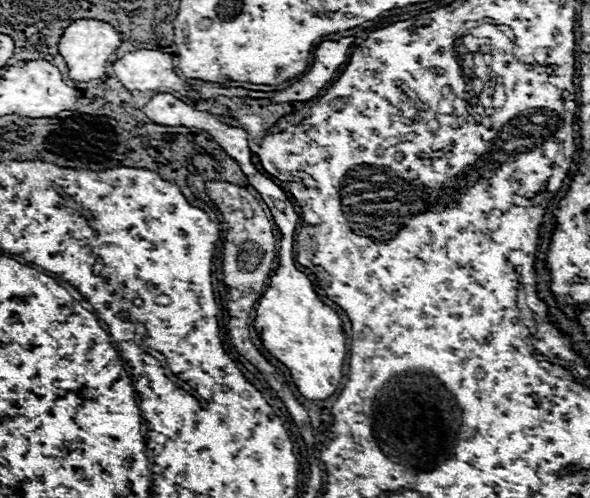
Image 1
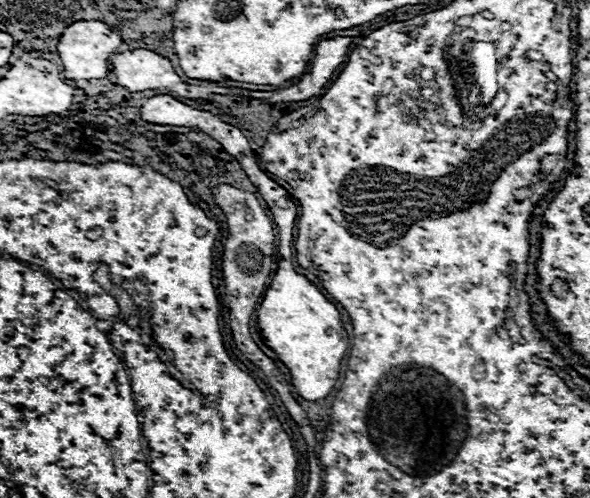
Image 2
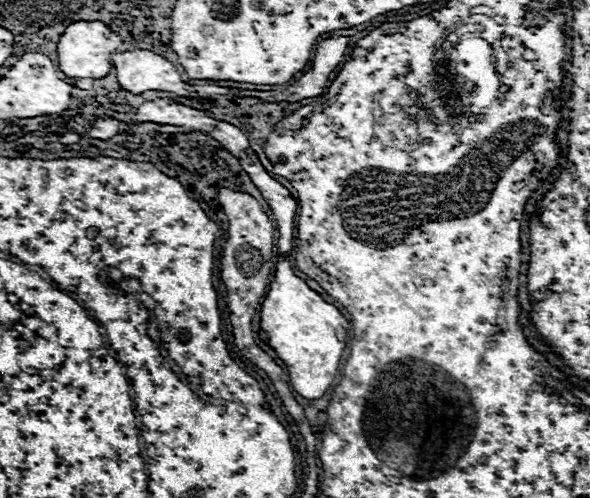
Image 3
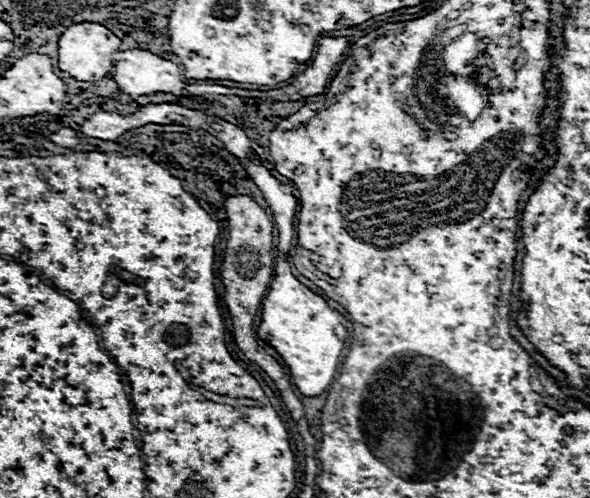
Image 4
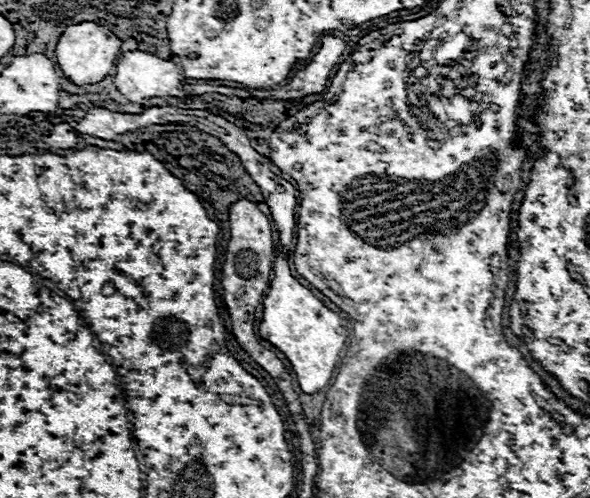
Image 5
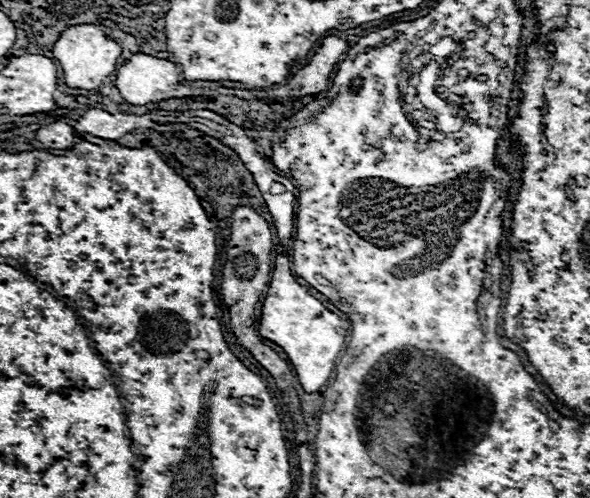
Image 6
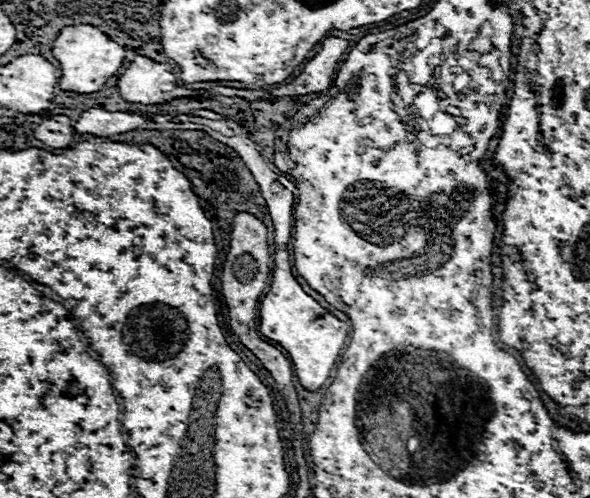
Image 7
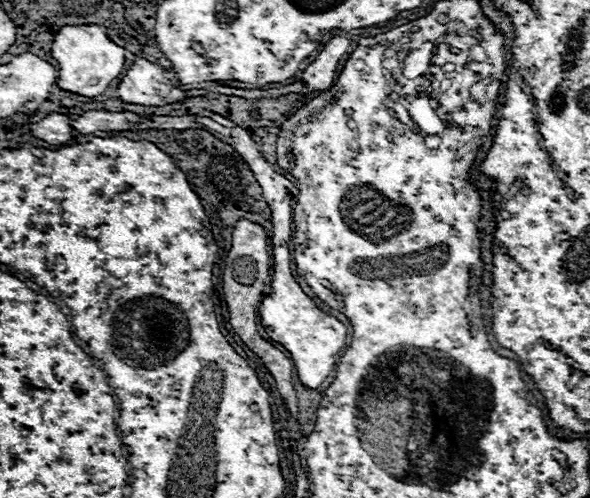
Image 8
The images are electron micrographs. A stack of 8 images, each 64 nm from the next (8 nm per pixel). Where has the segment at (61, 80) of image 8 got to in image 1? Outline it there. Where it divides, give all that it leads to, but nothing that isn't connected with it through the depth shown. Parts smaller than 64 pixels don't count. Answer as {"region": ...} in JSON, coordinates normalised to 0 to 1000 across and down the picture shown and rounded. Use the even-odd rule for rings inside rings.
{"region":[[[125,40],[125,48],[119,48],[98,88],[98,104],[108,116],[112,133],[115,133],[115,157],[119,161],[136,161],[136,165],[149,165],[159,157],[173,157],[176,153],[176,133],[186,108],[193,108],[203,96],[207,80],[200,72],[200,64],[173,44],[173,40]]]}

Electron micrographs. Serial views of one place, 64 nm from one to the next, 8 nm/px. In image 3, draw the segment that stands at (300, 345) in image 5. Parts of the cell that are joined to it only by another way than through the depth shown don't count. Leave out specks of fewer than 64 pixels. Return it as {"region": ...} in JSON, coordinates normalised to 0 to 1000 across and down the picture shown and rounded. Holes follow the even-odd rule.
{"region":[[[471,522],[468,558],[454,578],[441,622],[441,659],[454,667],[454,691],[485,731],[495,779],[522,803],[549,795],[549,787],[563,775],[573,755],[576,715],[583,707],[583,687],[569,679],[569,659],[583,647],[583,635],[563,610],[539,602],[542,594],[529,586],[519,566],[498,554],[492,526]]]}

